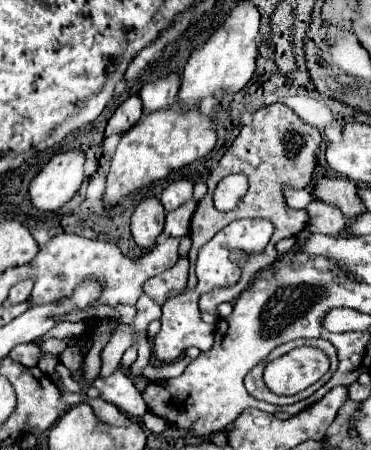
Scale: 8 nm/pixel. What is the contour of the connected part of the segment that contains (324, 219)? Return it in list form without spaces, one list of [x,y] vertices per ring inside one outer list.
[[[312,200],[308,204],[306,212],[310,214],[310,224],[306,226],[306,230],[310,230],[310,232],[336,236],[348,224],[348,218],[342,216],[342,210],[334,208],[334,204],[326,204],[322,200]]]

